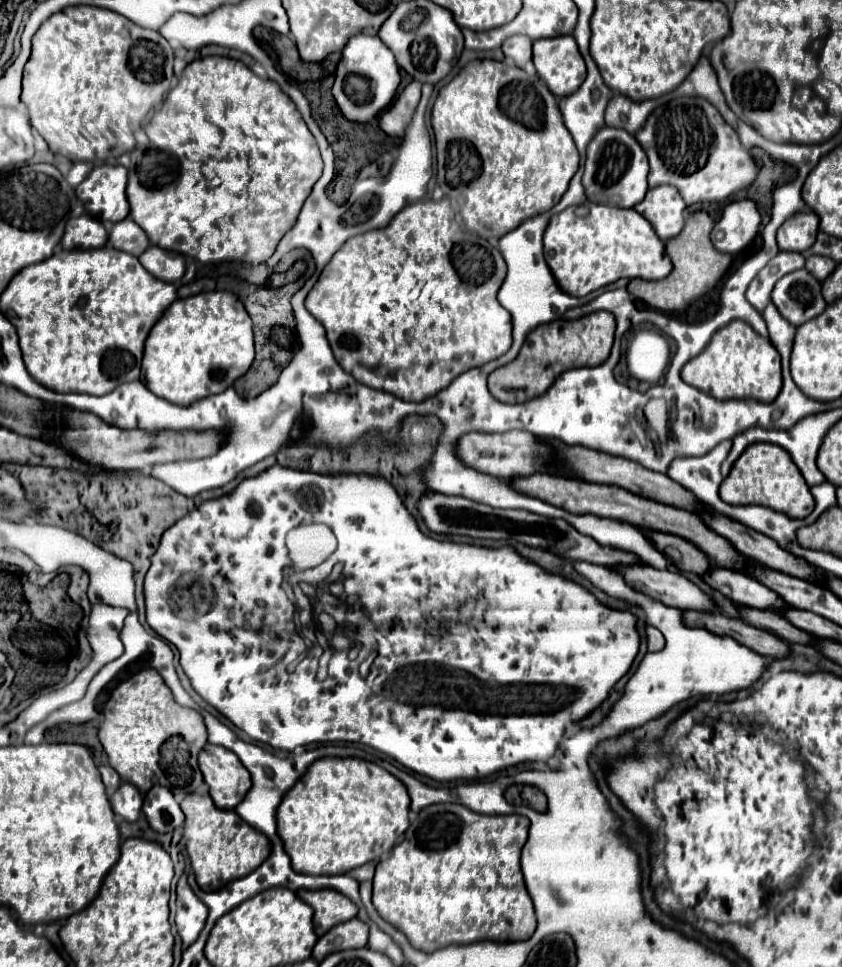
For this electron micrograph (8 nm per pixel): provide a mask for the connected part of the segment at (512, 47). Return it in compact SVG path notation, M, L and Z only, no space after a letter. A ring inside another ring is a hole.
M524 35L508 37L502 45L502 51L516 67L524 69L526 63L532 59L532 39L528 39Z

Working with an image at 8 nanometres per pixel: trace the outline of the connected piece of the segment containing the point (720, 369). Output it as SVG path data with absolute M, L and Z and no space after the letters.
M732 321L726 327L718 329L712 335L712 343L706 345L706 349L690 359L682 369L682 379L700 389L702 393L708 393L716 399L756 399L756 401L772 401L782 389L782 371L780 371L780 355L770 343L770 339L760 337L748 323L744 321Z

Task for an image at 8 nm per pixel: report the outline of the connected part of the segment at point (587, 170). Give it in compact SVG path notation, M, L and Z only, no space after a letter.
M602 127L590 141L582 177L586 197L590 201L614 207L634 207L648 191L646 175L648 175L648 159L644 155L644 149L640 147L640 143L636 143L634 135L630 135L628 131Z

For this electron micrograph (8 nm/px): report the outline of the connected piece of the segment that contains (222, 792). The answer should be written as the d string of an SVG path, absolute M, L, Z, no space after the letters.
M208 743L200 751L200 771L204 775L204 781L210 787L210 795L214 799L216 807L220 807L220 809L234 809L246 797L248 789L252 787L250 773L242 765L242 761L232 751L228 751L226 747L220 747L220 745L210 745Z

